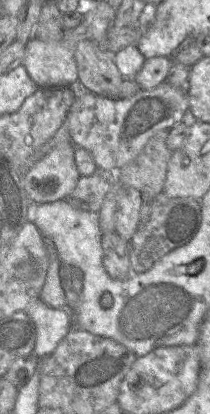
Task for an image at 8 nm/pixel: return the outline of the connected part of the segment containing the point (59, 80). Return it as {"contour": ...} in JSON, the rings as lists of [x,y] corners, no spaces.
{"contour":[[[84,23],[71,31],[63,32],[63,39],[55,42],[44,42],[31,38],[25,45],[25,56],[22,65],[38,88],[75,88],[78,84],[77,67],[74,59],[74,46],[79,40],[86,40],[89,30]]]}

